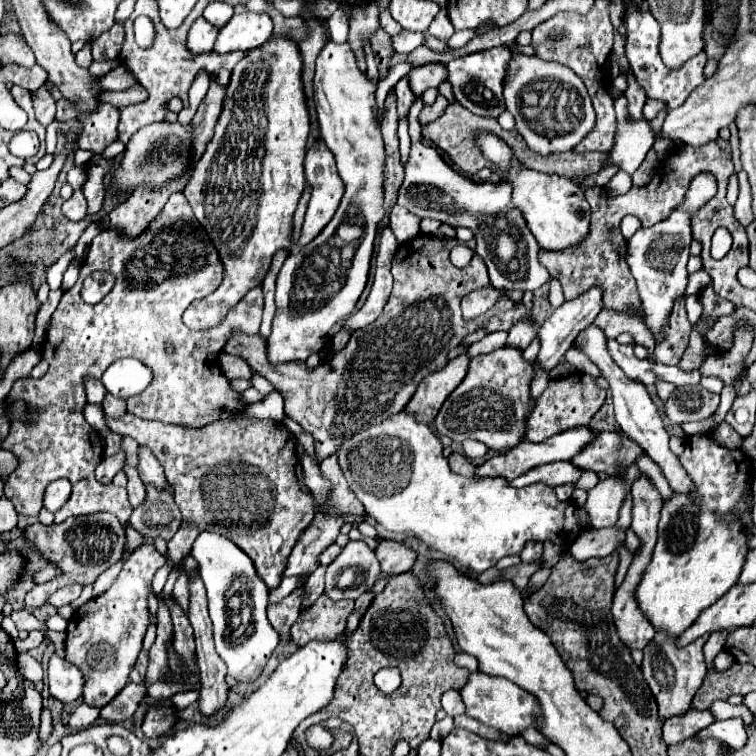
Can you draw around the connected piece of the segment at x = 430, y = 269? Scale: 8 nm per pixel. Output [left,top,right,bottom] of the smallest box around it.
[225,233,489,459]

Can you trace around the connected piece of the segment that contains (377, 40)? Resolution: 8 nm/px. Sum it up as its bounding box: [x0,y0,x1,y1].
[371,31,395,79]

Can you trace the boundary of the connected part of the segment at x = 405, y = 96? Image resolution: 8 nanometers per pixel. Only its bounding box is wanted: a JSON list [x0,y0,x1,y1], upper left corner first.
[395,77,413,117]

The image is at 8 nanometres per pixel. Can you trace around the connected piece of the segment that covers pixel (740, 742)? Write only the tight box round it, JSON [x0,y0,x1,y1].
[693,719,747,749]

